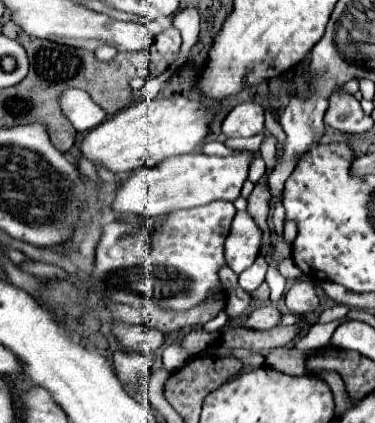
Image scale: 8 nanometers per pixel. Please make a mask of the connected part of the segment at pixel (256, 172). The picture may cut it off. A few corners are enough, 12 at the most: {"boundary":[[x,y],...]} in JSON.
{"boundary":[[257,152],[248,179],[256,185],[265,174],[266,164]]}

